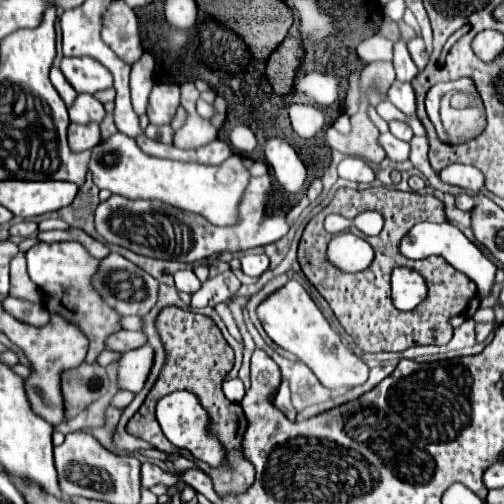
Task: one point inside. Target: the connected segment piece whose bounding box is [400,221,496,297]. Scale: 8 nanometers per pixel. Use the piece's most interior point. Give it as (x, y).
(424, 239)

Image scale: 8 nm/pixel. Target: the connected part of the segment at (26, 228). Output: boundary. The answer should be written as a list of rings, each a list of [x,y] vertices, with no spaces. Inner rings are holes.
[[[22,221],[22,223],[12,225],[10,233],[12,233],[12,235],[18,235],[18,237],[28,237],[28,235],[32,235],[36,229],[38,229],[38,223],[34,223],[34,221],[28,221],[28,223]]]

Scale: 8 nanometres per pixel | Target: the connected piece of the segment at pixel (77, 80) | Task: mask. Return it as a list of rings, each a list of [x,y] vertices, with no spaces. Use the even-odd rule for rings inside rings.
[[[64,57],[60,69],[76,93],[96,93],[112,87],[112,75],[92,57]]]

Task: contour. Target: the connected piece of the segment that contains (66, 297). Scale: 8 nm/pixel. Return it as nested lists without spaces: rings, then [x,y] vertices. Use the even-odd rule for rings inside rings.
[[[62,241],[62,243],[36,243],[26,251],[28,275],[44,293],[44,305],[48,313],[58,313],[62,319],[74,323],[90,341],[86,363],[96,363],[98,355],[106,349],[106,339],[120,331],[120,313],[112,309],[100,293],[92,287],[92,277],[98,271],[100,259],[94,259],[82,243]]]

